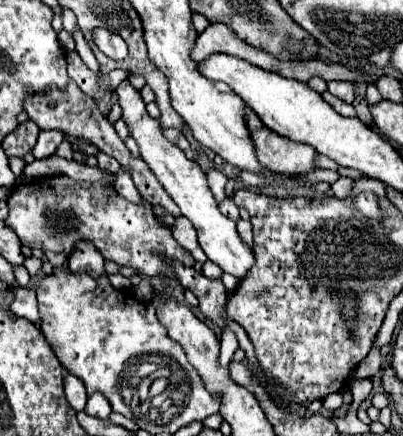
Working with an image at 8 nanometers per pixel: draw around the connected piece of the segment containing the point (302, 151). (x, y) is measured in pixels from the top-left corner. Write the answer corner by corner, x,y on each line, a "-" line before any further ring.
246,108
246,126
262,168
276,174
300,174
314,170
314,148
270,132
270,128
266,128
250,108

